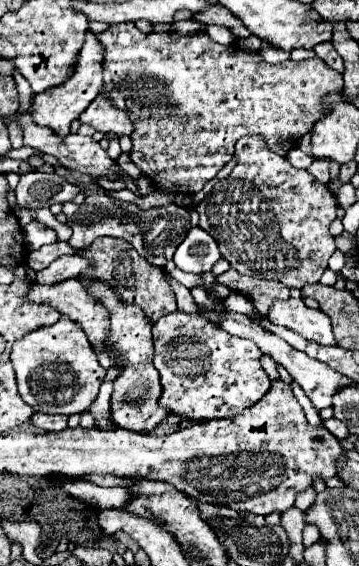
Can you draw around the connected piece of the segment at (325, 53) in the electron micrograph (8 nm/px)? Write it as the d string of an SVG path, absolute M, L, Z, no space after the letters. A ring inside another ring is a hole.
M325 43L325 45L317 45L315 49L313 49L315 53L317 53L317 57L319 59L323 59L331 69L335 69L335 71L339 71L339 73L343 73L343 61L341 61L341 57L337 55L337 51L333 49L333 43Z

